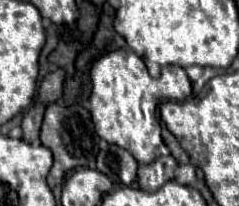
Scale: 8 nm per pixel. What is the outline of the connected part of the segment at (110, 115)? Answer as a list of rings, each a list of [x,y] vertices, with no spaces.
[[[130,48],[114,50],[94,62],[90,70],[92,94],[90,114],[96,126],[96,134],[110,144],[128,150],[140,164],[150,164],[156,158],[156,150],[162,144],[160,121],[156,108],[162,100],[184,100],[192,94],[190,78],[180,66],[164,66],[160,78],[152,78],[142,62]]]

